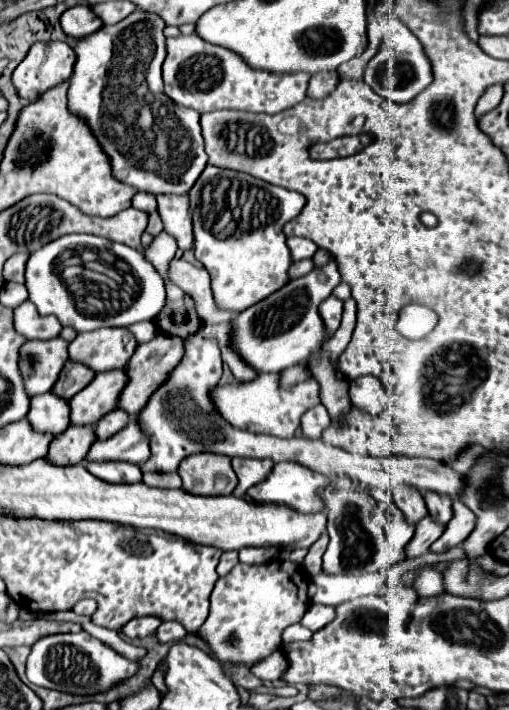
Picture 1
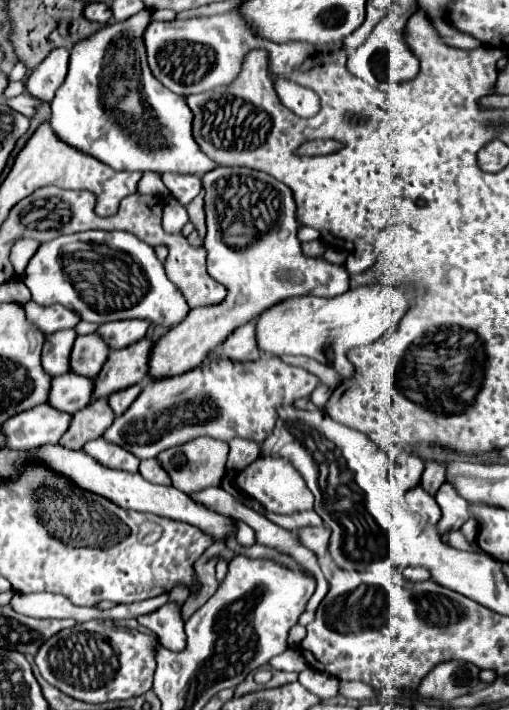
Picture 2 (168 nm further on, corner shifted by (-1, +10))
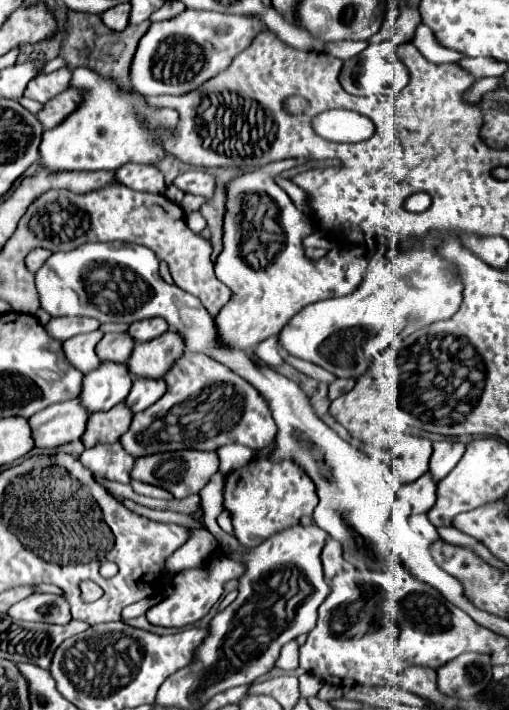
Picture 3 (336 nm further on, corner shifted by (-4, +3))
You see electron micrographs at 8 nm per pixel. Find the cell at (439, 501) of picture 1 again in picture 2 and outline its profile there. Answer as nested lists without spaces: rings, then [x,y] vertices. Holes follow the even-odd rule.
[[[427,460],[425,462],[425,472],[421,476],[421,488],[425,492],[429,492],[431,496],[435,496],[437,490],[443,486],[443,482],[445,482],[445,468],[439,462]]]

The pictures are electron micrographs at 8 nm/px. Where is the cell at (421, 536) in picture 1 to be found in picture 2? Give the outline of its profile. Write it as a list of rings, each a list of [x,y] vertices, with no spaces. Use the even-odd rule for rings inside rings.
[[[421,486],[413,488],[411,492],[407,492],[405,496],[409,508],[415,508],[419,512],[419,516],[425,516],[429,524],[437,524],[441,520],[441,508],[437,506],[435,498],[431,494],[427,494]]]

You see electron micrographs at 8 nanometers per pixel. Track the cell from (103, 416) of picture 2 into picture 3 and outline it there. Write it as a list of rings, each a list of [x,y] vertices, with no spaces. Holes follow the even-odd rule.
[[[126,403],[114,405],[110,411],[92,413],[88,419],[88,429],[82,435],[86,447],[94,447],[96,443],[116,443],[118,437],[128,431],[132,423],[132,411],[128,411]]]

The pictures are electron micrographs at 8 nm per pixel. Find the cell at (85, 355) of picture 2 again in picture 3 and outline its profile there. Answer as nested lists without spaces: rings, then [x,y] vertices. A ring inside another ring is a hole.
[[[106,333],[102,341],[96,345],[96,353],[100,361],[114,361],[114,363],[126,363],[132,355],[136,341],[128,333]]]

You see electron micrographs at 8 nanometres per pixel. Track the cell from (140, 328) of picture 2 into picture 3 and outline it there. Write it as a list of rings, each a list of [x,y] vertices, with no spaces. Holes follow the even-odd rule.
[[[152,317],[148,321],[136,321],[130,325],[128,333],[138,341],[138,343],[144,343],[144,341],[150,341],[158,335],[162,335],[164,331],[168,331],[168,323],[162,319],[162,317]]]

